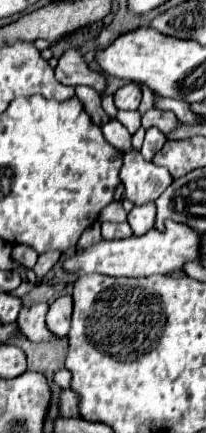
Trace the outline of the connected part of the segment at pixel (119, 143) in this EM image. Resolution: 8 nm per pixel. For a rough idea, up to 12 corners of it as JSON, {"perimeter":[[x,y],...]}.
{"perimeter":[[116,118],[101,130],[105,139],[122,152],[136,151],[132,135]]}

